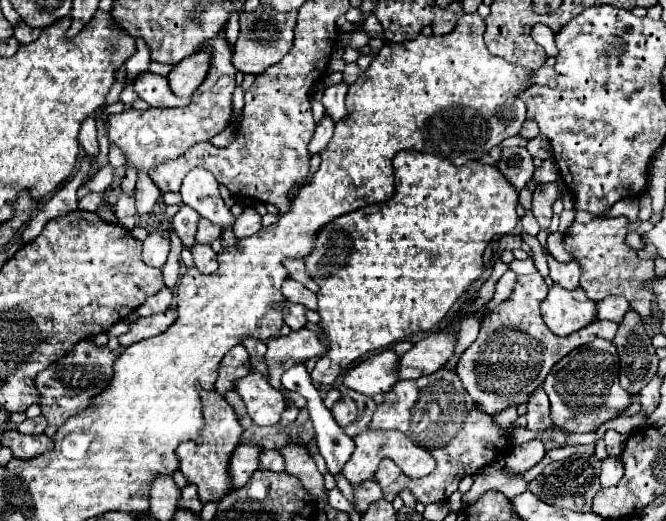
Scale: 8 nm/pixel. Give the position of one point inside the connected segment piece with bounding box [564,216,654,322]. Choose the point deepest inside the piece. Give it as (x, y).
(610, 267)

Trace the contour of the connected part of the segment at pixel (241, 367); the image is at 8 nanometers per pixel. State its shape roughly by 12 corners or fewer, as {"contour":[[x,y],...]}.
{"contour":[[234,346],[218,368],[216,392],[224,394],[250,372],[246,348]]}

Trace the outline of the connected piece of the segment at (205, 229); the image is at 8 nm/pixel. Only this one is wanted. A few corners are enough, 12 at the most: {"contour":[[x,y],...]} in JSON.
{"contour":[[200,218],[196,242],[212,244],[220,228]]}

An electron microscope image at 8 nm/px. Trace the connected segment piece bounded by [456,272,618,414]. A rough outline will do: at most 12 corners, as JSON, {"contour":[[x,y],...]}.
{"contour":[[518,276],[456,374],[486,414],[528,402],[552,366],[618,324],[556,336],[546,282]]}

